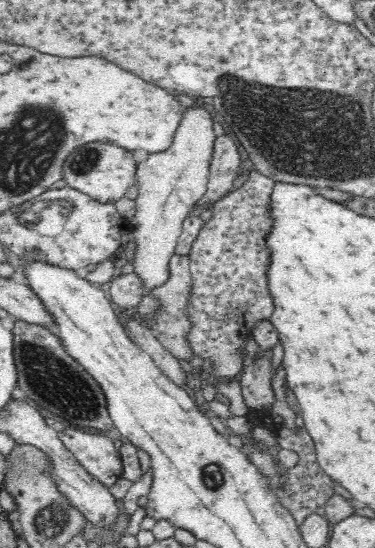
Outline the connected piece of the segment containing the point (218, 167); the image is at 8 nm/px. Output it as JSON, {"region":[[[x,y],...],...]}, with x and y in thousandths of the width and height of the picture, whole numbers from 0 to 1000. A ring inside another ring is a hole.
{"region":[[[603,245],[576,250],[563,277],[552,347],[512,381],[525,378],[560,381],[579,367],[605,359],[624,347],[621,338],[637,305],[643,305],[643,290],[627,259]]]}

